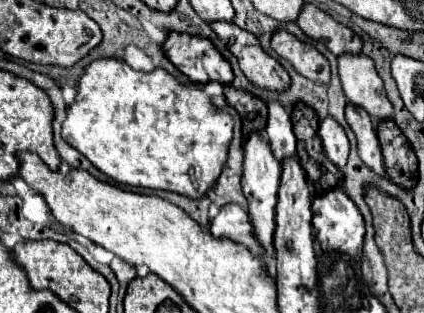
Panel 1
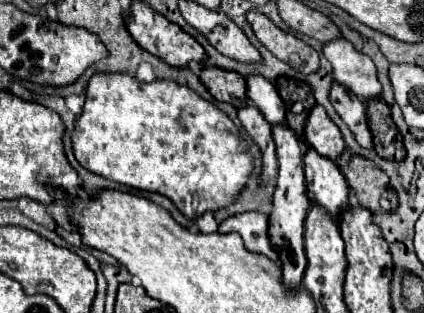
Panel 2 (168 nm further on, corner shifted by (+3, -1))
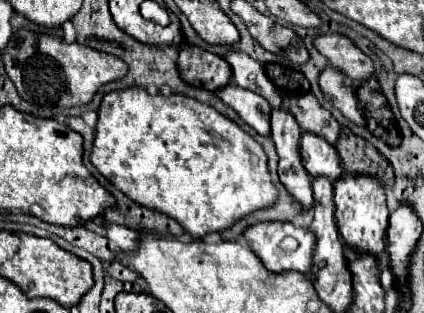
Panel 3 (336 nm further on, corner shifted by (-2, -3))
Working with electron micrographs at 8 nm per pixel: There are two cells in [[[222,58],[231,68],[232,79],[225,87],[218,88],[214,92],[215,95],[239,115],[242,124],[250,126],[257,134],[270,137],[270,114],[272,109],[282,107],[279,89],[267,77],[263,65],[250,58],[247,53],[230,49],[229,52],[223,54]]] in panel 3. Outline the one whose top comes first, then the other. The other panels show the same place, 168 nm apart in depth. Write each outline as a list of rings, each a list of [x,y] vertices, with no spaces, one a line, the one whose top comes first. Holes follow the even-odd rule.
[[[230,49],[222,58],[231,68],[233,83],[266,98],[271,109],[282,107],[280,91],[269,80],[261,63],[238,49]]]
[[[231,79],[223,88],[218,88],[215,95],[222,103],[233,109],[241,118],[242,124],[246,124],[265,137],[270,137],[270,108],[269,101],[261,95],[256,94],[237,84]]]

